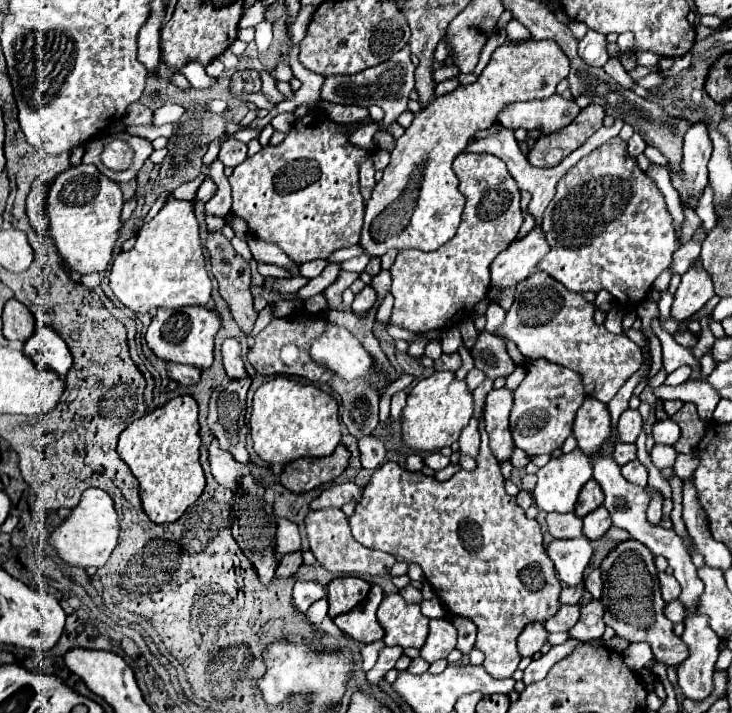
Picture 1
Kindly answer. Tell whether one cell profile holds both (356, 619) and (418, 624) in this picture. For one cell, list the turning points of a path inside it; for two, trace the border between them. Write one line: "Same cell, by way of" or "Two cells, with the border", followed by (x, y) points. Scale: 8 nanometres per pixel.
Two cells, with the border (383, 640), (385, 631), (382, 627), (381, 622), (378, 621), (377, 610), (380, 606), (380, 603), (382, 602), (384, 595)

